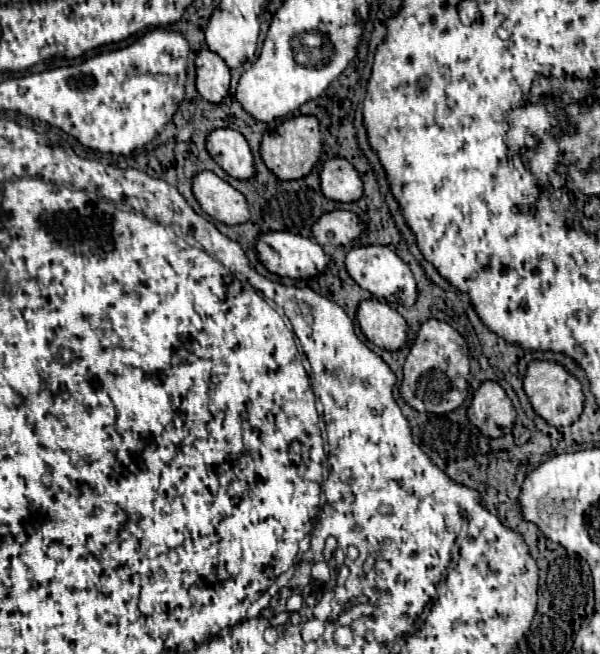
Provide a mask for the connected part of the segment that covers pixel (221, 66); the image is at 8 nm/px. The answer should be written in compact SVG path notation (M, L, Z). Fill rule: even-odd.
M202 49L196 57L196 89L210 101L220 103L230 87L230 69L220 55L210 49Z

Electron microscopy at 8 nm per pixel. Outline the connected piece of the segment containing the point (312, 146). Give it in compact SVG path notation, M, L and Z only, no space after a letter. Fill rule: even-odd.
M300 115L300 117L290 117L282 121L274 131L264 133L260 143L260 157L264 165L278 179L302 179L310 173L310 169L318 161L320 149L322 149L322 141L320 141L318 119L312 115Z

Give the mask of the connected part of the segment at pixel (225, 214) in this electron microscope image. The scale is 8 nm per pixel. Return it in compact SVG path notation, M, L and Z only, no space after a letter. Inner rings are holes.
M200 171L192 179L192 191L202 211L226 225L238 225L248 219L248 205L240 191L222 181L212 171Z

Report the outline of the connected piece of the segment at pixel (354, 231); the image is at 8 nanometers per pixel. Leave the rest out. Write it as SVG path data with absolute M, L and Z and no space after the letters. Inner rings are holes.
M330 211L324 213L314 225L312 225L312 237L316 243L322 247L338 247L338 245L348 245L362 233L362 223L360 219L350 213L350 211Z

